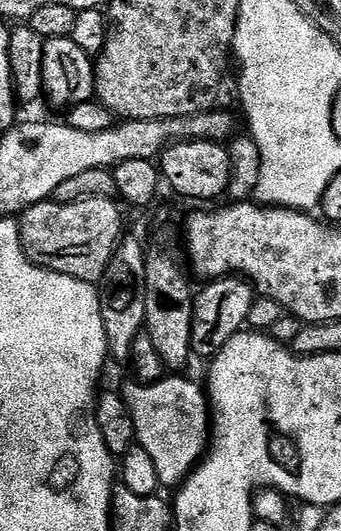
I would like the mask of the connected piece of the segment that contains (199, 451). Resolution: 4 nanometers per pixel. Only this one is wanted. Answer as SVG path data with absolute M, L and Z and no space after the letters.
M168 375L156 383L142 384L137 380L120 387L134 427L137 446L153 458L163 488L177 488L203 460L210 443L211 406L205 388L182 375Z

